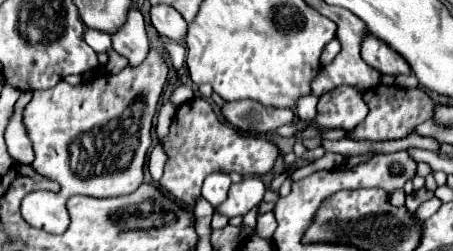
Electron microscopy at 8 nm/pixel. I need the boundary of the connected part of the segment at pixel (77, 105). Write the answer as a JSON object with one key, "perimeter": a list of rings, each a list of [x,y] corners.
{"perimeter":[[[150,49],[140,67],[128,65],[118,75],[106,73],[76,87],[60,81],[54,89],[32,93],[32,101],[22,113],[22,123],[36,153],[32,167],[36,173],[62,185],[60,193],[50,193],[48,199],[30,194],[24,197],[21,214],[32,227],[62,234],[70,224],[66,202],[72,195],[120,197],[140,187],[146,153],[152,143],[152,117],[166,75],[164,57],[156,49]]]}

